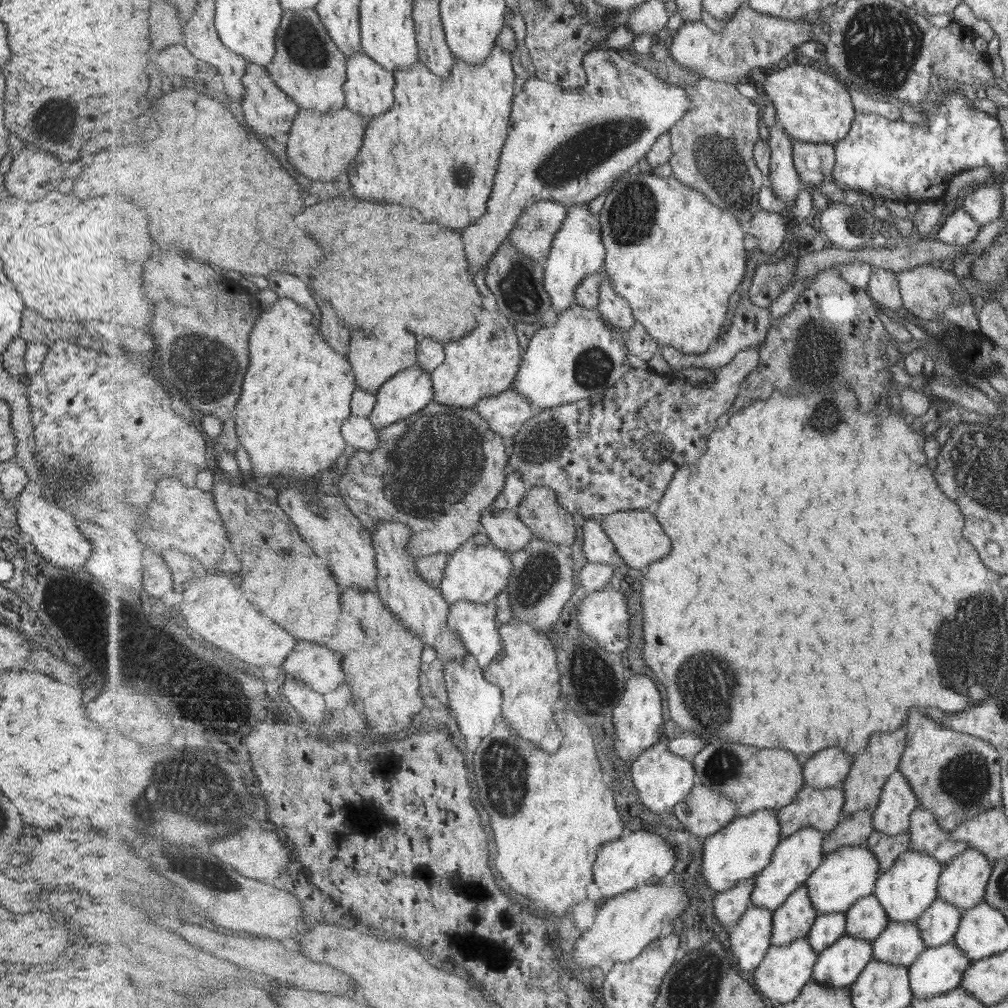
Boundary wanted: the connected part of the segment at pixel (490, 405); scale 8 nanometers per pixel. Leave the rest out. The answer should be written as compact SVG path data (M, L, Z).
M513 389L484 398L475 408L495 433L511 439L517 439L525 422L539 411Z

